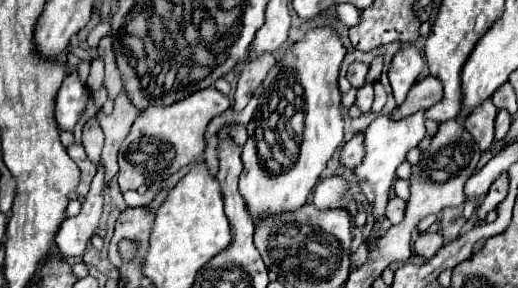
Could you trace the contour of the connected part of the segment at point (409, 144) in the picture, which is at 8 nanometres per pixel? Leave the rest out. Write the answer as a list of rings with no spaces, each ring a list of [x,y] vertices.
[[[418,111],[406,119],[400,121],[390,121],[388,115],[378,115],[370,127],[364,133],[364,159],[362,163],[354,169],[354,175],[358,177],[358,185],[360,191],[364,193],[364,197],[368,199],[372,213],[376,217],[376,231],[372,233],[372,239],[368,239],[368,245],[380,235],[380,221],[384,219],[384,209],[388,203],[388,195],[390,195],[390,187],[394,181],[394,171],[396,167],[406,161],[406,153],[414,147],[418,147],[418,143],[424,139],[426,129],[424,129],[424,111]]]

